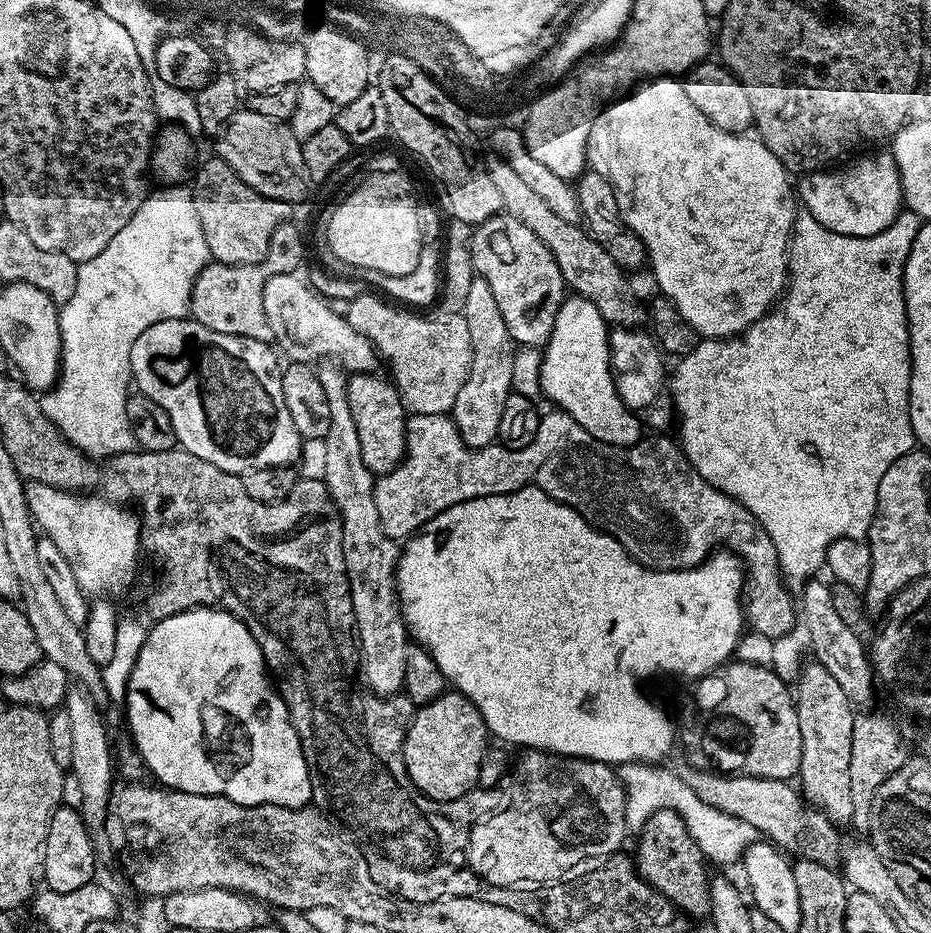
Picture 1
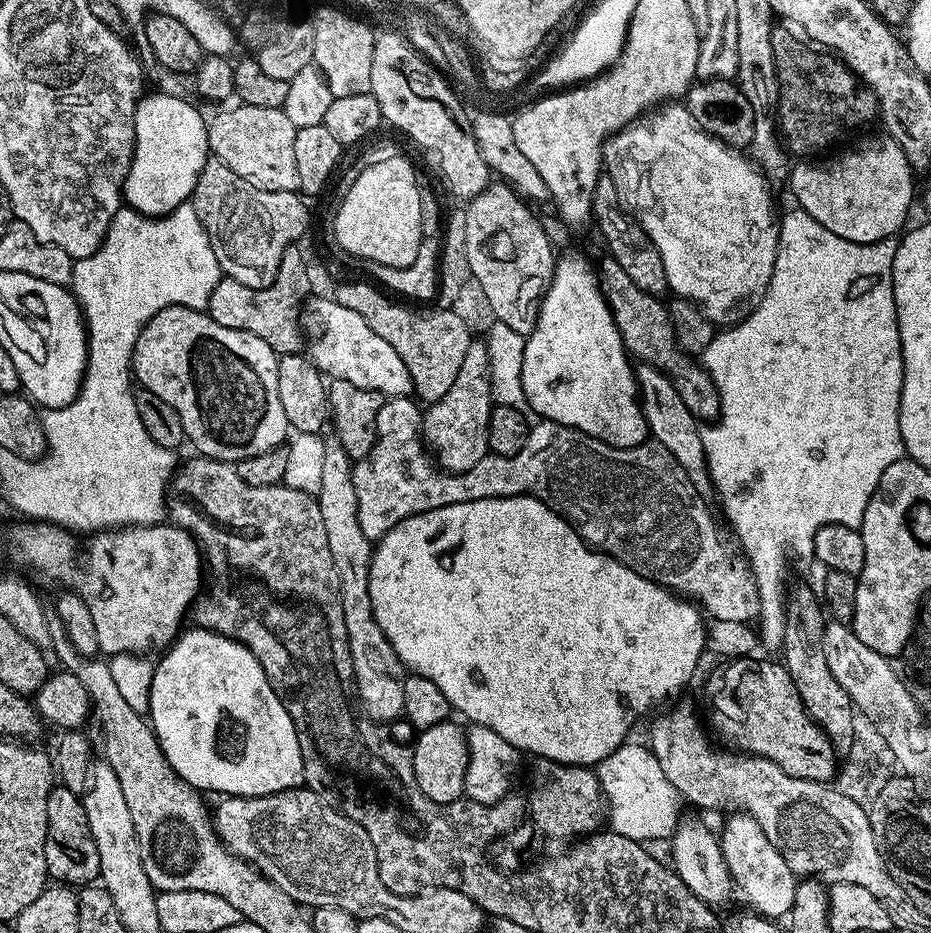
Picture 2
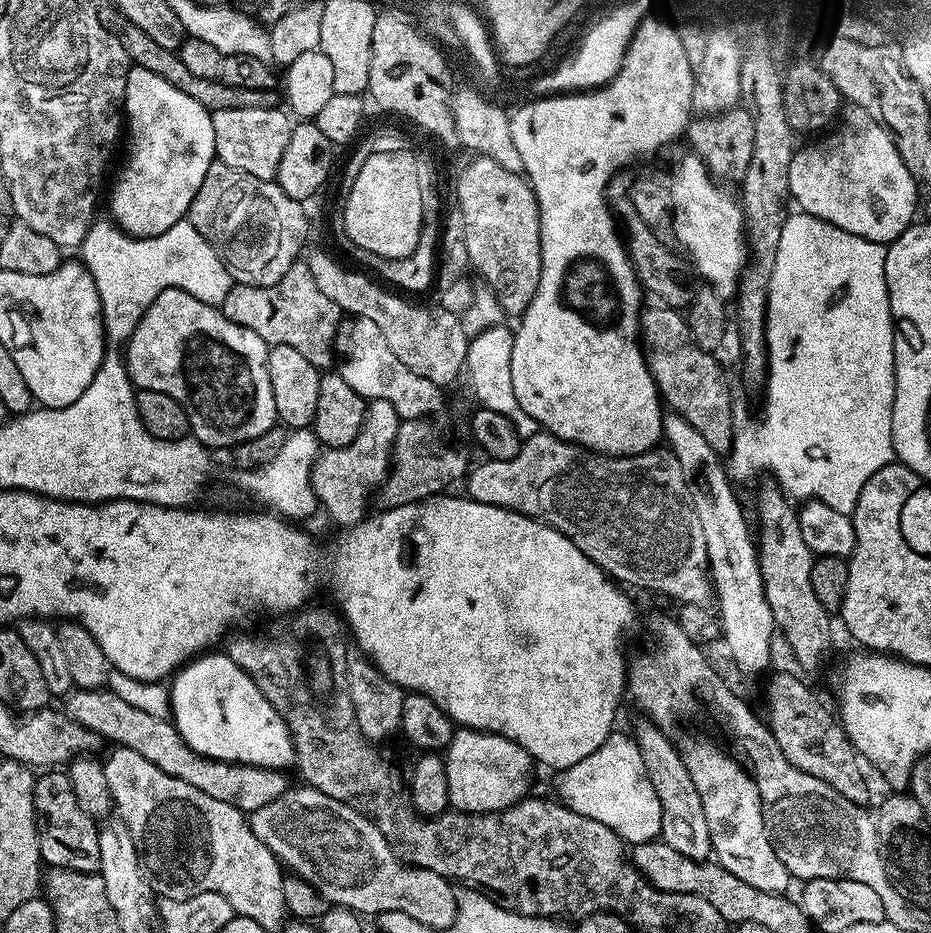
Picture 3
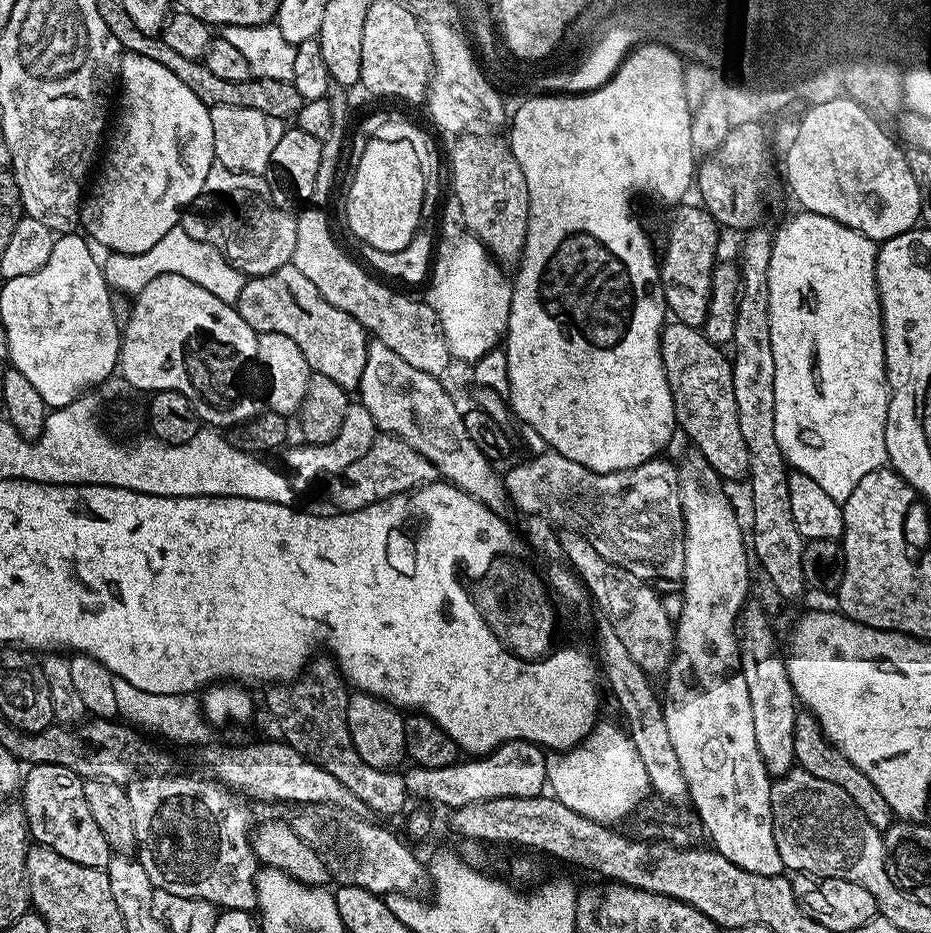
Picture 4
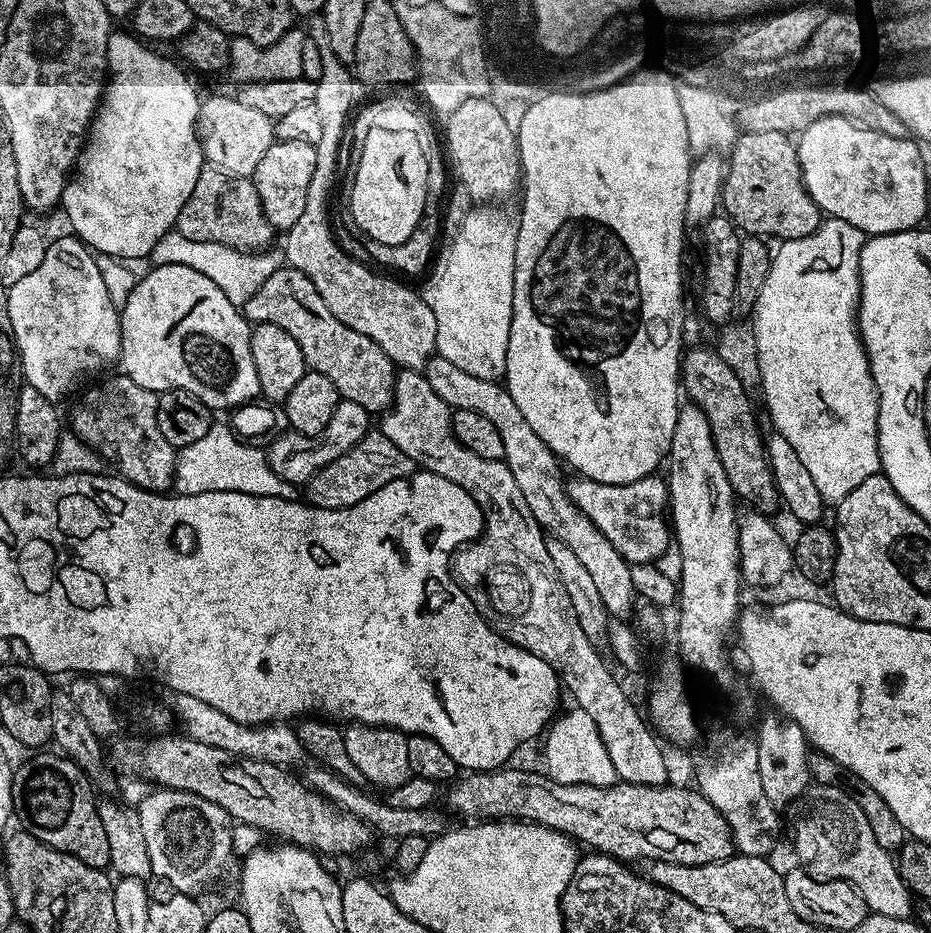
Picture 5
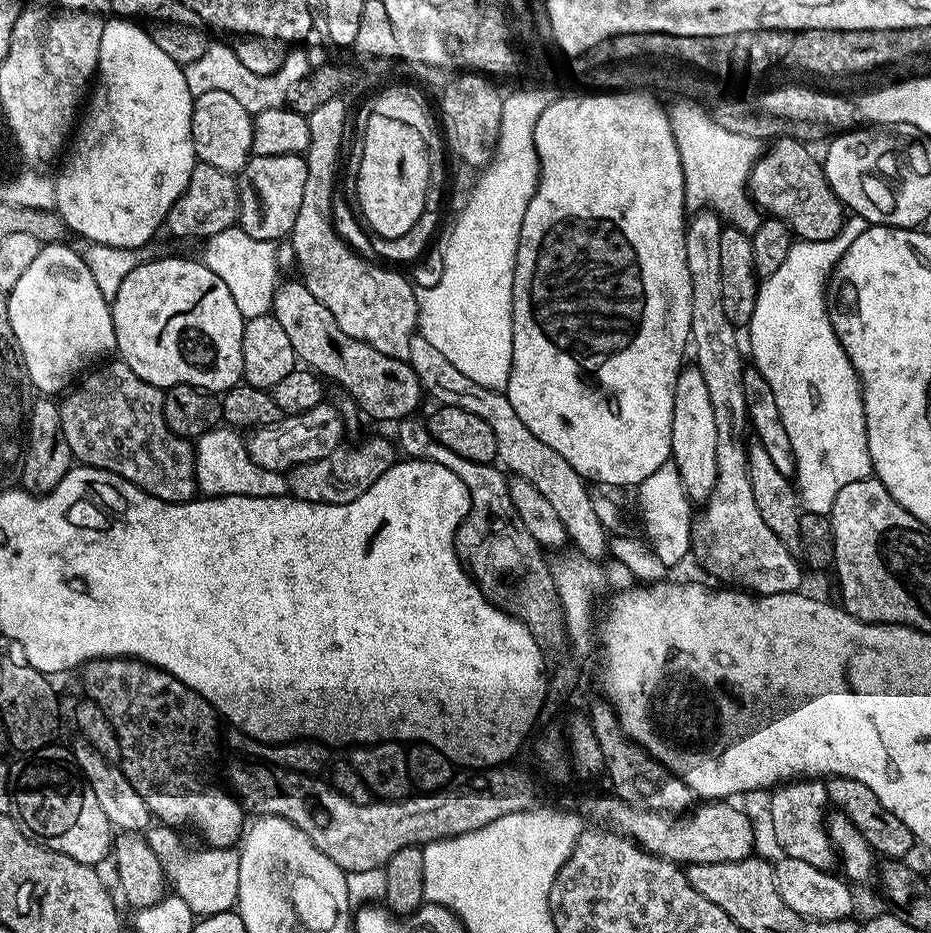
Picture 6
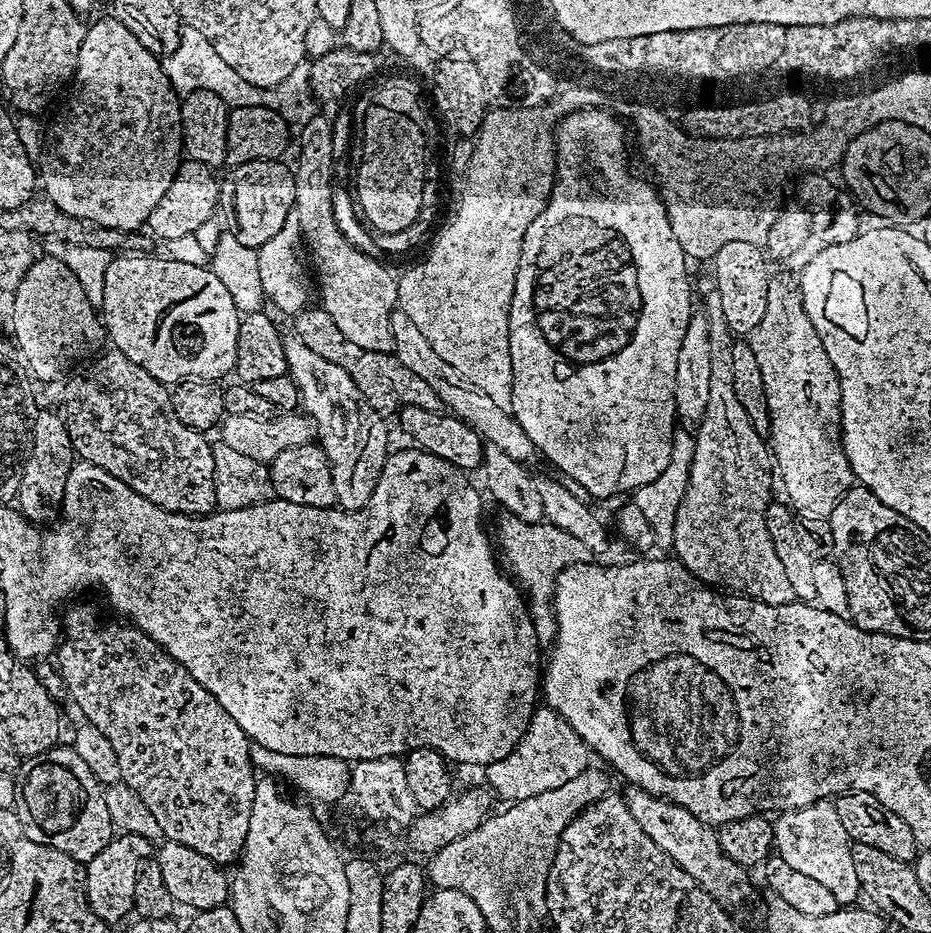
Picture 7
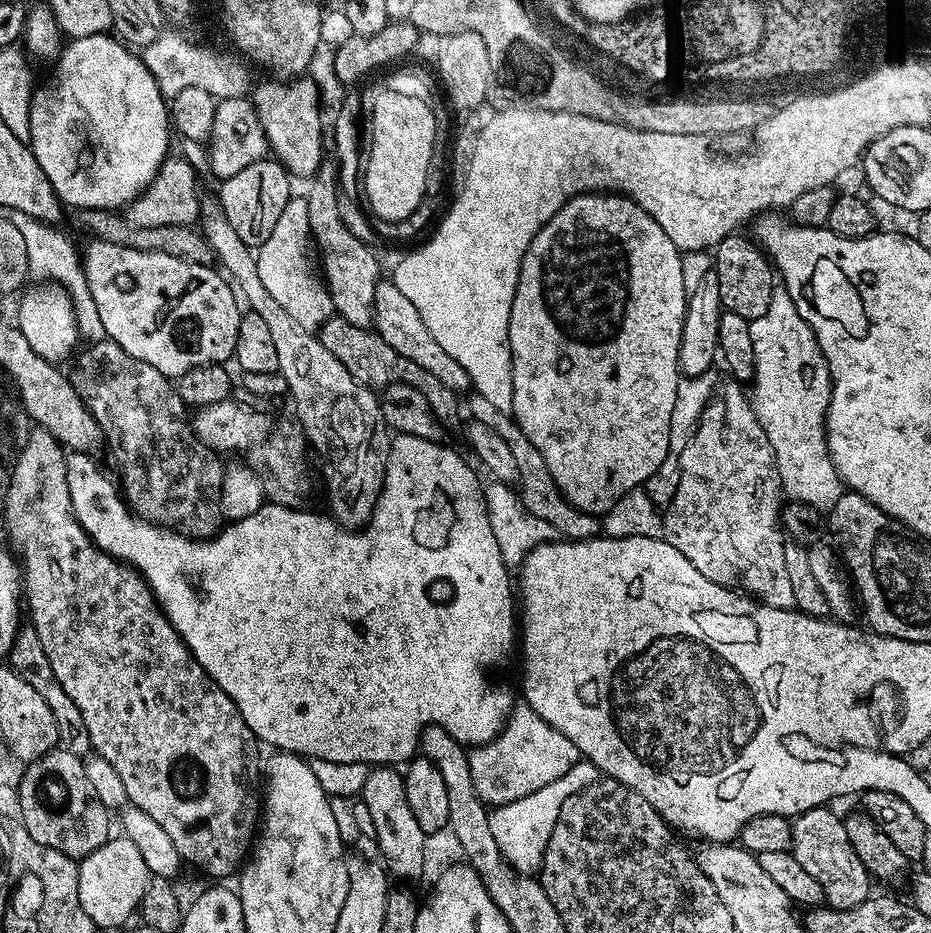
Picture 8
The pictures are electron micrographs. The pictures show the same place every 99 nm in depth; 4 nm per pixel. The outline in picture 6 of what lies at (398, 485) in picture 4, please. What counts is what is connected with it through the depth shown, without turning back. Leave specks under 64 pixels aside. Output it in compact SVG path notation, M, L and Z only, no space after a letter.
M372 436L353 448L347 448L291 469L286 476L289 493L311 504L346 505L354 502L354 498L362 498L362 494L366 494L366 490L370 490L370 486L374 486L398 459L397 445L380 436Z

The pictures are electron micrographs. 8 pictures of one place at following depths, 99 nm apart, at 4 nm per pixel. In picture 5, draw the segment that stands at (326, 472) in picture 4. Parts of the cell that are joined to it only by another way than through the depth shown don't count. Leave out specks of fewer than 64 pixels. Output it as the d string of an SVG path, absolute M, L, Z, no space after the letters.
M341 399L334 410L334 415L330 417L330 422L326 422L323 436L307 436L301 432L289 430L267 445L266 455L274 474L278 474L278 478L291 484L307 485L308 479L318 474L322 466L334 462L334 458L342 458L346 450L354 447L368 433L370 430L368 420L370 420L370 413L362 406L358 406L358 402Z

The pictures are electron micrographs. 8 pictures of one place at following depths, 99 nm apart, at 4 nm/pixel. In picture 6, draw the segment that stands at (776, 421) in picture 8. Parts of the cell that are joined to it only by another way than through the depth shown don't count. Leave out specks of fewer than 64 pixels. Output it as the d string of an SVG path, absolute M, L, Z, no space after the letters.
M852 214L847 217L842 230L834 238L814 242L797 239L790 246L790 254L774 274L763 277L756 289L756 309L746 344L752 347L752 356L764 360L762 371L770 390L774 390L774 399L778 402L778 414L782 414L782 423L786 425L786 434L790 434L790 446L794 446L796 474L794 483L800 498L800 507L804 512L813 512L828 516L834 506L834 498L850 482L867 480L873 475L872 459L868 453L866 438L866 418L864 417L864 395L860 389L860 379L842 346L836 337L830 315L830 300L826 289L830 284L832 269L846 254L846 250L869 227L867 220Z

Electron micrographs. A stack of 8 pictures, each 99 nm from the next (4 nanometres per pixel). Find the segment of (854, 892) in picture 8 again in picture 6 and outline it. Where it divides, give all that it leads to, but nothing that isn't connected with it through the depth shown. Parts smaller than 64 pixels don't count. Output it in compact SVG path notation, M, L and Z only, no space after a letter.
M797 778L779 785L771 796L772 832L781 853L790 858L802 858L802 862L810 862L810 866L831 869L838 857L828 836L826 812L823 812L823 808L827 809L830 804L827 783L820 778Z

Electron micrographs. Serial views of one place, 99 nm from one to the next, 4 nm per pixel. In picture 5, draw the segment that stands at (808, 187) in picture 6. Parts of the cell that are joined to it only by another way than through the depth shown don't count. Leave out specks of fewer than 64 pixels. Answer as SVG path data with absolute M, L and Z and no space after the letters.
M769 130L763 134L746 132L737 135L730 155L726 160L722 208L741 233L761 238L777 236L777 241L783 242L794 238L806 238L806 234L812 234L822 223L820 208L814 202L814 198L810 198L804 185L796 144L789 133Z

